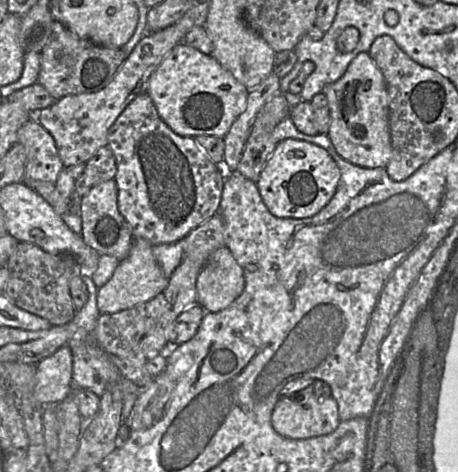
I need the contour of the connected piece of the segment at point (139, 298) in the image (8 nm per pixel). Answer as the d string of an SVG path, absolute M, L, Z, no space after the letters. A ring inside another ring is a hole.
M134 237L128 256L119 262L110 280L98 289L97 307L101 313L130 309L163 293L167 284L168 279L155 260L152 245L143 238Z

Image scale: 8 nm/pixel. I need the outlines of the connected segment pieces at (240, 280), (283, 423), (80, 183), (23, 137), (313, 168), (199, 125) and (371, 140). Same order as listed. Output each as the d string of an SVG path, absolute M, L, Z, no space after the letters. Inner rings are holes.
M218 248L197 276L196 303L206 312L219 312L242 293L244 283L244 271L229 249Z
M332 396L305 398L301 402L281 397L271 415L274 430L289 439L308 439L332 433L340 424Z
M108 146L101 147L86 163L83 173L75 181L78 198L96 185L114 180L117 172L116 159Z
M35 117L19 128L16 142L22 144L26 151L25 183L42 180L55 184L64 165L53 136Z
M296 139L278 143L256 182L269 212L278 218L305 219L317 214L334 196L340 170L323 148Z
M185 42L176 45L152 73L147 85L159 116L175 133L183 137L224 137L236 118L245 110L249 89L241 84L212 55L207 55Z
M367 52L357 54L344 75L337 81L327 84L322 93L327 98L330 114L327 136L337 154L345 161L361 168L386 168L392 156L388 93L384 76L369 54Z

